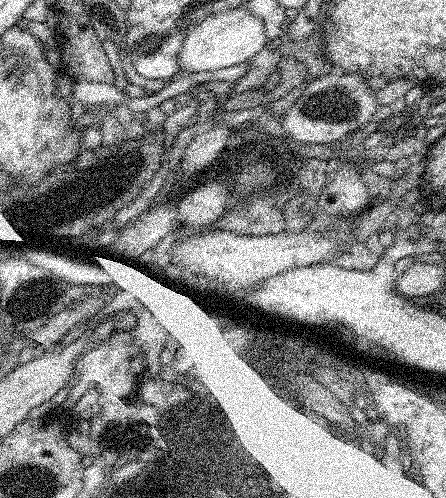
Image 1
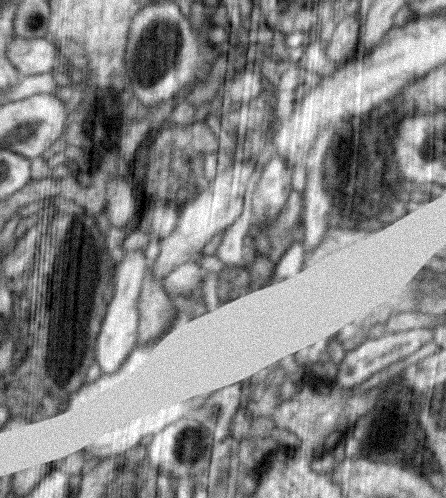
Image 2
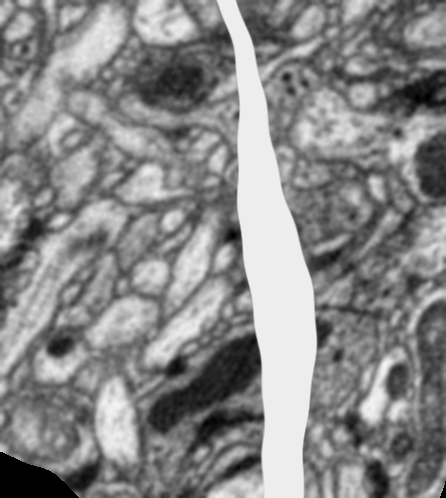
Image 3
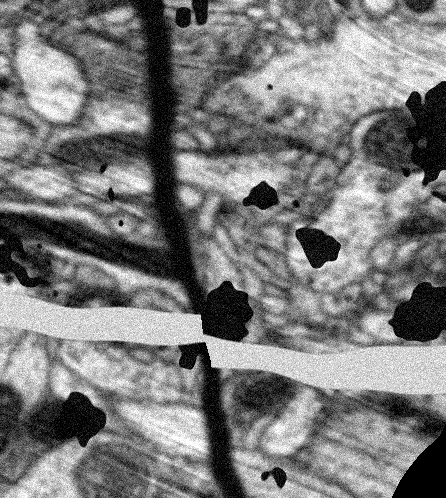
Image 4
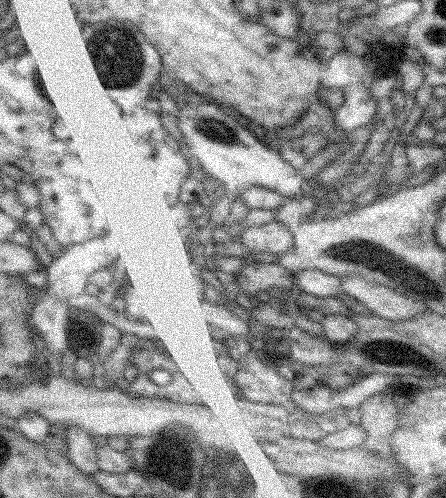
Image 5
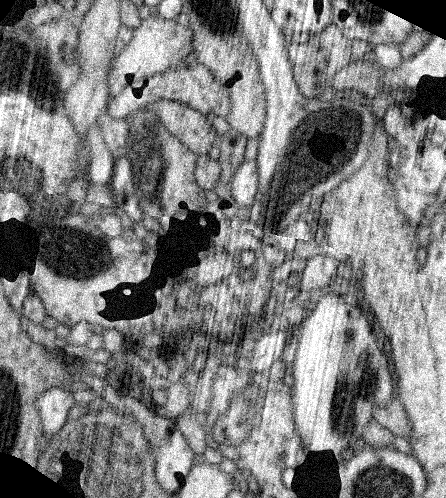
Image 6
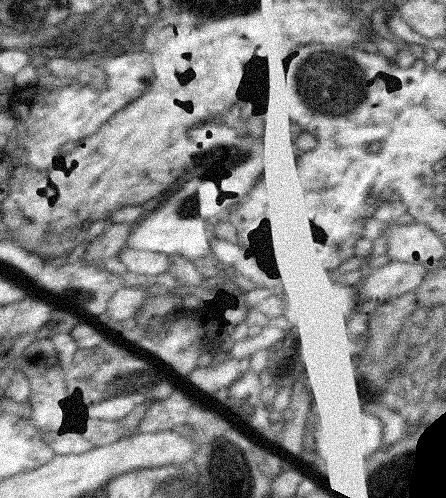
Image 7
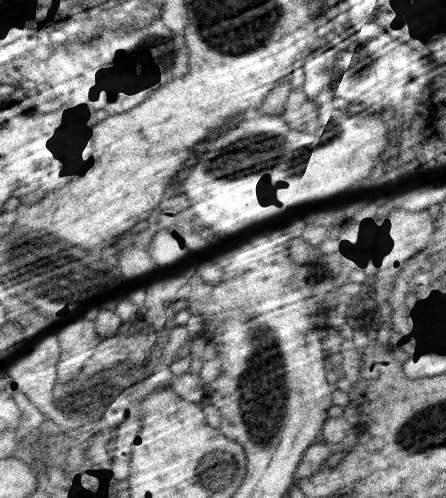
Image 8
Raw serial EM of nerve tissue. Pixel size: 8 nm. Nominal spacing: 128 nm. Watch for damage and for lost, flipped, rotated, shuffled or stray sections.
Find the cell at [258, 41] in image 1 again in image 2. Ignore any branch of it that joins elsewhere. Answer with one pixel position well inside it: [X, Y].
[29, 126]

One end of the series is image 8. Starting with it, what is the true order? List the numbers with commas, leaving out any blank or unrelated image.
8, 6, 7, 5, 4, 3, 2, 1

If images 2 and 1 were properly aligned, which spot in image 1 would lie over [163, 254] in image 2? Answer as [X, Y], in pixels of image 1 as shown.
[163, 250]

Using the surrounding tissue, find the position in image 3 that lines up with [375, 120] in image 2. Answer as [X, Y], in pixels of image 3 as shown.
[205, 41]

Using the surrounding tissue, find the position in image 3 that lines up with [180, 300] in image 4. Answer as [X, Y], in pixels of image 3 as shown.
[84, 200]

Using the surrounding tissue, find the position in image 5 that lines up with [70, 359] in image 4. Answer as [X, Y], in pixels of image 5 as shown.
[338, 427]

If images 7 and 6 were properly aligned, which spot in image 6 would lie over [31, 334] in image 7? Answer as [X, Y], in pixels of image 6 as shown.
[231, 120]

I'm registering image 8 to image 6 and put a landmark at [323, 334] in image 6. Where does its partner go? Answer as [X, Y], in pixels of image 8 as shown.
[227, 217]

